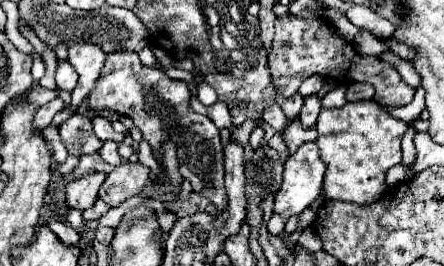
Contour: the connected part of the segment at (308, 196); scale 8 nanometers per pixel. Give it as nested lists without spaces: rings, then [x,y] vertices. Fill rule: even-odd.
[[[305,142],[295,154],[291,154],[285,162],[285,172],[283,172],[283,184],[279,192],[275,194],[275,204],[273,204],[273,214],[267,220],[267,232],[273,236],[281,236],[285,222],[291,216],[301,214],[311,202],[319,196],[321,186],[323,186],[323,176],[325,176],[325,164],[319,158],[319,150],[315,142]]]

